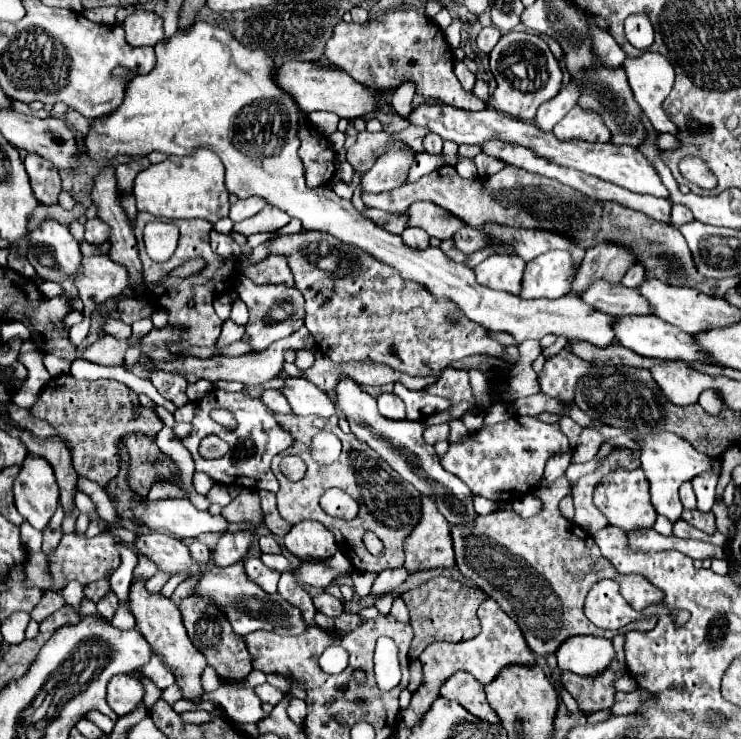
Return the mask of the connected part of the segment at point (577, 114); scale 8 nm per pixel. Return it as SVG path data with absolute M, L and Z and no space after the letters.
M575 105L553 129L553 135L559 141L571 141L581 139L589 143L607 143L611 139L611 133L601 123L601 117L595 111L585 111Z

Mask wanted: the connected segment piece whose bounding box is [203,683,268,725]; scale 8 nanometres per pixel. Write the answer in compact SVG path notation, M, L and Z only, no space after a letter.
M221 683L217 691L213 693L205 693L203 701L215 701L223 707L225 715L233 721L233 723L259 723L263 717L268 714L261 709L261 699L255 695L255 691L251 687L241 689L241 687L233 687L227 683Z

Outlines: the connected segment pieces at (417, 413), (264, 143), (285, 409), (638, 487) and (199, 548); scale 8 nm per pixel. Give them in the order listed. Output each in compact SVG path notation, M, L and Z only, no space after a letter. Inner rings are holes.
M395 383L393 393L403 399L405 407L407 407L407 419L411 419L411 421L417 421L421 417L429 417L437 411L439 413L447 411L451 407L451 401L447 401L443 397L429 395L427 391L411 391L411 389L403 387L401 383Z
M197 21L187 33L177 31L169 41L163 41L155 47L157 55L157 65L149 75L139 75L133 77L125 89L125 99L121 107L111 113L109 117L95 119L93 127L87 135L85 147L87 155L91 159L105 159L111 161L113 157L119 155L149 155L151 151L161 151L165 155L191 155L199 147L207 147L213 153L219 155L221 163L225 165L225 183L227 191L237 195L239 199L249 199L249 197L261 197L273 207L279 207L281 211L289 213L291 217L299 219L303 229L313 229L313 231L323 231L331 233L343 243L357 245L359 249L367 251L375 259L395 267L403 279L417 281L425 285L435 297L447 297L455 301L461 311L473 319L475 323L483 325L489 331L507 331L511 333L519 343L525 339L543 339L545 335L563 335L569 341L579 339L587 341L595 347L607 347L619 343L613 331L615 319L611 315L599 313L597 309L591 309L591 305L585 305L583 299L567 295L561 299L523 299L515 297L505 291L493 291L485 285L479 285L475 279L473 269L465 267L463 263L455 263L445 257L445 253L439 247L427 247L425 251L411 249L403 245L399 235L393 235L373 221L365 219L349 199L341 199L335 195L335 191L327 185L309 189L305 185L305 169L303 161L299 157L299 123L307 115L299 111L291 95L283 93L283 89L277 89L275 81L275 71L277 65L263 49L247 49L245 45L239 45L235 37L227 29L213 27L209 23Z
M271 389L271 391L265 391L265 393L261 395L261 401L265 401L265 405L267 405L271 411L275 411L275 413L291 413L291 407L289 407L285 395L279 393L279 391L273 391L273 389Z
M643 469L637 471L617 471L603 479L603 483L595 489L595 505L601 509L601 513L609 519L611 525L631 533L635 529L651 529L657 513L649 501L649 481L643 473Z
M193 541L189 549L191 549L193 559L197 559L197 561L209 561L211 551L209 551L209 547L207 547L207 545L203 545L203 543L199 543L199 541Z

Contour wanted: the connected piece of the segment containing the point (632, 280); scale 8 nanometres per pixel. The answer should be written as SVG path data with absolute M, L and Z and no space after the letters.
M633 265L631 269L627 269L625 277L621 279L623 287L639 287L643 283L643 267L641 265Z

